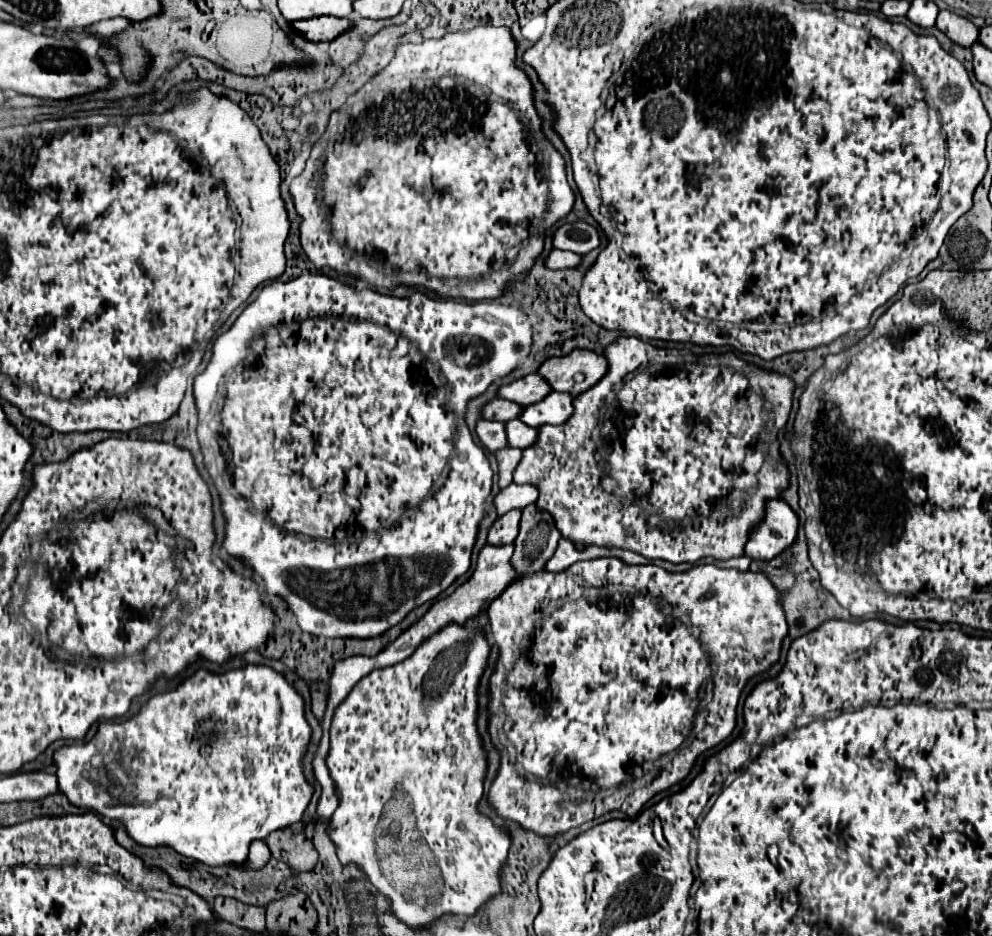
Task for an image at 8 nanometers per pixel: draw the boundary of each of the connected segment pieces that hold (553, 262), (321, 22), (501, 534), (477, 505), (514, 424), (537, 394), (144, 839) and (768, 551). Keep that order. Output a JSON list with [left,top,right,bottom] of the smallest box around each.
[[546,249,584,269],[290,17,352,41],[488,509,520,545],[194,273,532,639],[506,419,536,449],[498,375,552,405],[54,665,314,865],[746,501,798,561]]

